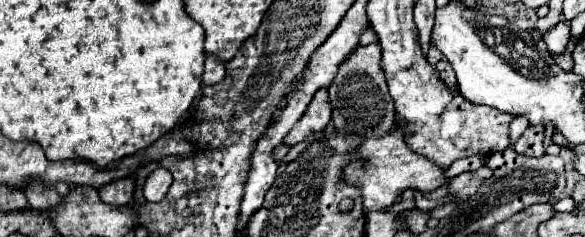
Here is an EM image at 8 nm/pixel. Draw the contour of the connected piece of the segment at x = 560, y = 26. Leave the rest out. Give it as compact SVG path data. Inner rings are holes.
M557 23L553 29L549 29L547 33L543 33L543 41L547 43L547 51L549 53L563 53L565 45L569 41L569 23Z

